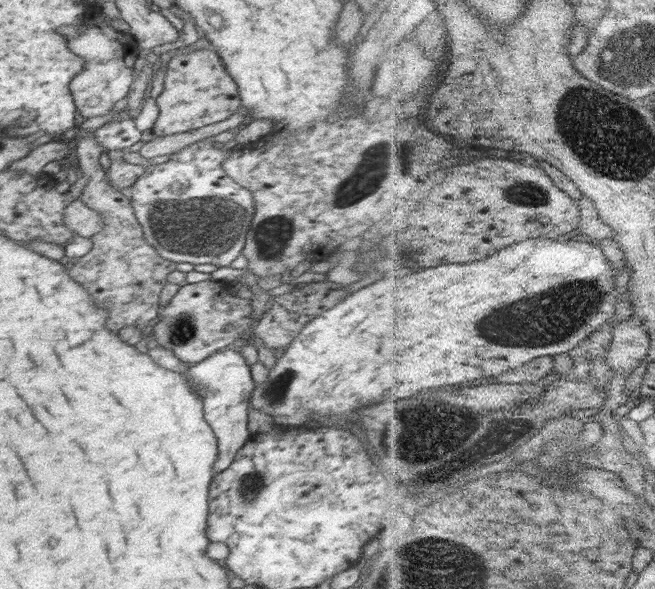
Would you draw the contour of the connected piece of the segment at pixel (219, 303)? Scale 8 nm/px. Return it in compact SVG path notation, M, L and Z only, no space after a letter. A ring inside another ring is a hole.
M212 279L193 284L182 284L168 305L158 306L157 316L159 316L160 321L153 326L150 338L156 340L157 346L171 350L182 363L193 364L203 361L213 352L219 351L220 348L224 348L224 346L232 344L234 340L245 336L253 324L259 320L258 316L252 315L250 327L234 328L234 336L222 332L228 322L242 322L246 310L248 310L248 314L252 312L249 300L230 296L232 291L226 288L226 282Z

